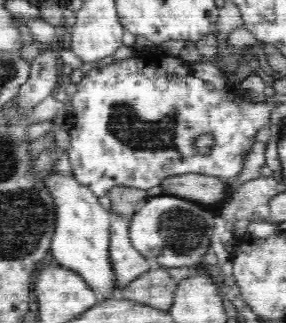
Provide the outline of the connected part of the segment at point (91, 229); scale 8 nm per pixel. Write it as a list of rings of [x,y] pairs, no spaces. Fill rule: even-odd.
[[[50,170],[46,184],[55,200],[57,222],[51,239],[52,263],[66,267],[79,274],[92,290],[101,291],[105,299],[118,298],[118,280],[115,279],[114,265],[110,259],[110,227],[112,212],[105,210],[97,196],[77,182],[73,176],[61,175]]]

